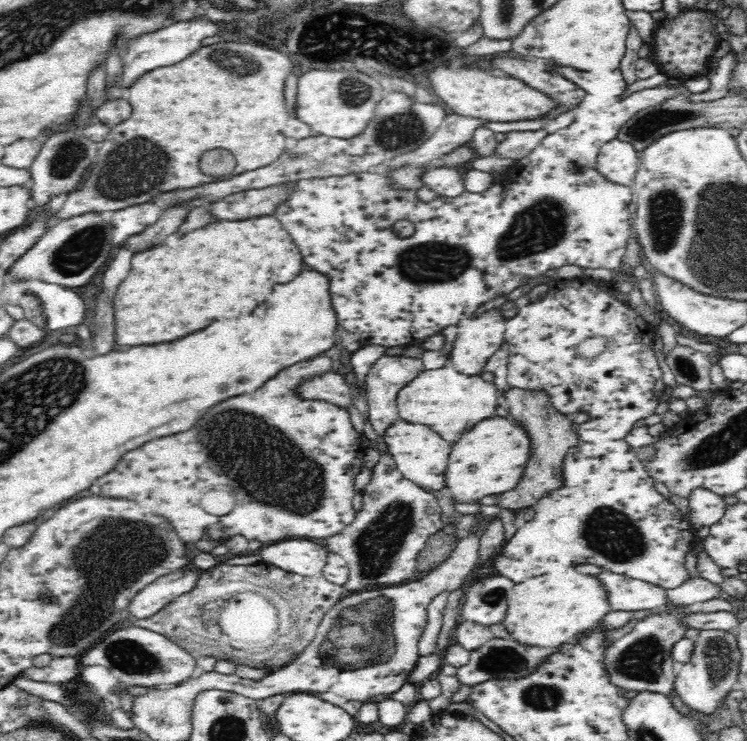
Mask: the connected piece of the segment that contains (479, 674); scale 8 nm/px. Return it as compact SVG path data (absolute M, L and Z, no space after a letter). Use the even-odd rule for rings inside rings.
M494 638L480 647L479 650L471 652L469 664L458 669L456 677L460 684L470 687L490 679L522 678L534 672L534 668L553 652L558 652L558 647L529 646L528 644L516 642L512 638Z

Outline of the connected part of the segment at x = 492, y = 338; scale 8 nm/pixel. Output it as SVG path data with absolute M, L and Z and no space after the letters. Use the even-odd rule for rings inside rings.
M492 307L478 318L460 322L460 332L452 344L450 366L464 374L482 374L487 360L504 344L504 318Z

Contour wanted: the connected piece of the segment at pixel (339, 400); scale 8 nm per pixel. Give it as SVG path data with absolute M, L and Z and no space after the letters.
M330 372L302 384L301 388L298 388L298 393L306 399L328 402L347 412L350 408L354 408L355 391L352 389L353 387L348 385L339 372Z

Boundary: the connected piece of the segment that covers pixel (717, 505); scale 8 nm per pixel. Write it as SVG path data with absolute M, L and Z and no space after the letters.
M698 488L689 498L688 521L697 530L718 524L726 514L726 500L721 496Z

